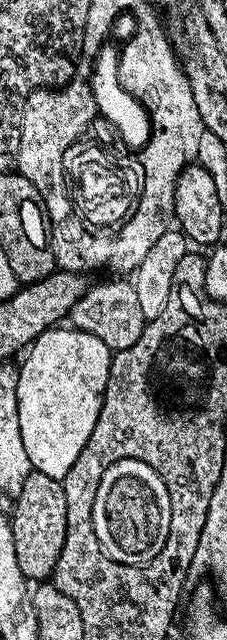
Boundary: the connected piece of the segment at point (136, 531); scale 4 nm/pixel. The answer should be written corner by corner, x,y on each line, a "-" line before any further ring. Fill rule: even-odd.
121,459
110,465
100,479
92,506
96,539
116,563
144,566
158,556
170,532
171,501
163,479
138,459

